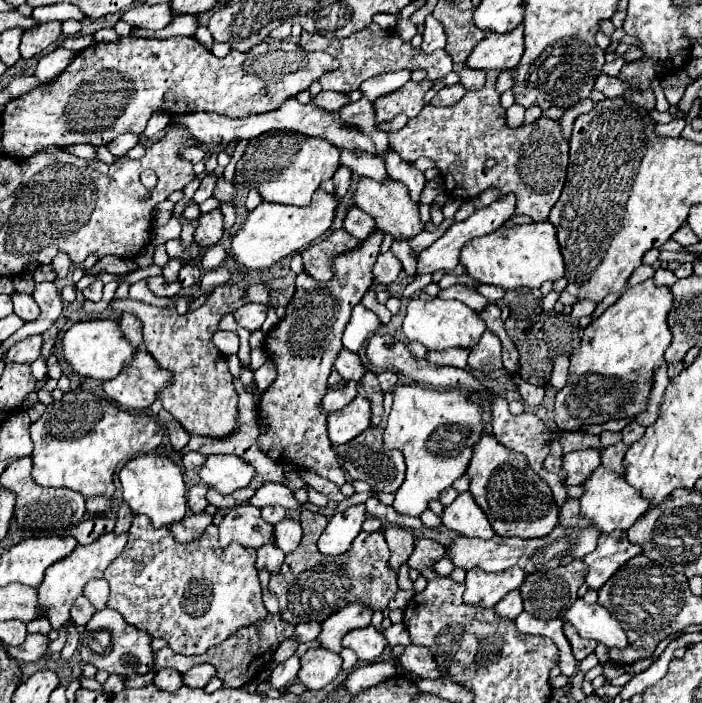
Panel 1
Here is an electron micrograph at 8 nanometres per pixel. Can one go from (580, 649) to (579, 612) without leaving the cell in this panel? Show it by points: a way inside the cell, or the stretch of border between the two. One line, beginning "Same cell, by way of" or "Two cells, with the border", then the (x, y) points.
Two cells, with the border (563, 622), (569, 623), (569, 626), (575, 627), (577, 634), (580, 634), (584, 639), (594, 640), (597, 641), (599, 644)

